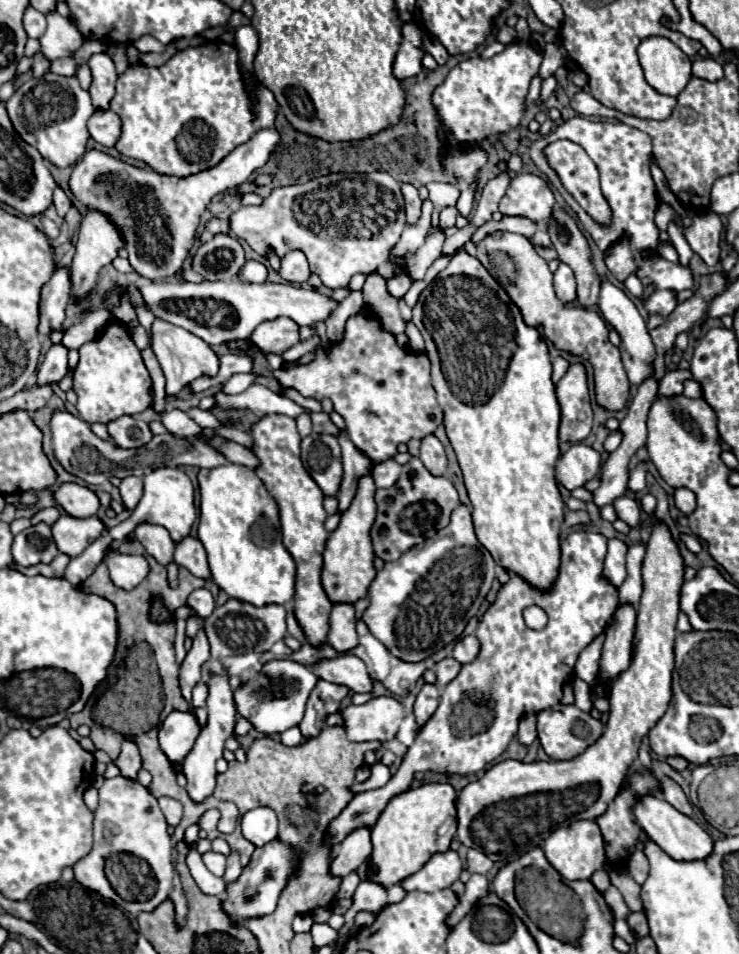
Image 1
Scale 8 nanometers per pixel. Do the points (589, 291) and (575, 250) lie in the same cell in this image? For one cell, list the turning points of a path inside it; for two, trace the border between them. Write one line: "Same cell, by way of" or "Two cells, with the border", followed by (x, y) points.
Same cell, by way of (586, 272)

